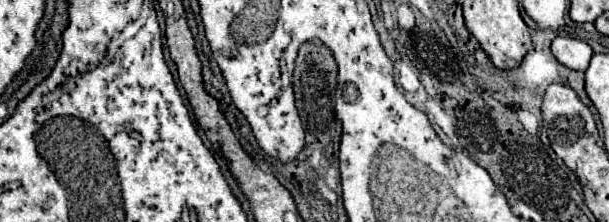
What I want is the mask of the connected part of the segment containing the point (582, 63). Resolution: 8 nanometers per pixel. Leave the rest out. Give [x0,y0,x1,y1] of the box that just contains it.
[551,36,593,70]

